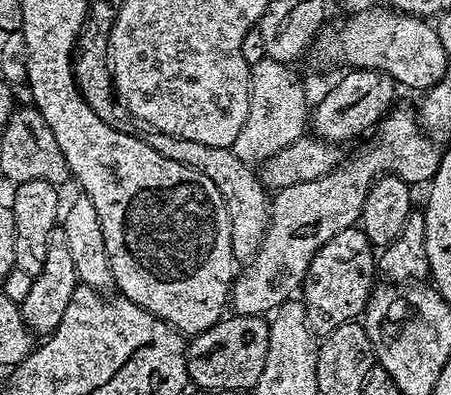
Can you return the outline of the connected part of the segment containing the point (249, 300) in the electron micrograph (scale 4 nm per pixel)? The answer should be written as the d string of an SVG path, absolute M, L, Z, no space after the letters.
M393 108L380 120L374 136L376 141L369 143L365 149L360 149L348 165L341 163L335 169L322 175L318 179L310 179L310 183L294 183L294 187L275 190L268 207L268 230L264 233L262 243L251 261L243 266L244 269L235 274L230 294L230 309L237 317L264 317L271 314L281 303L295 298L301 292L304 276L310 267L310 259L314 259L316 252L327 241L334 239L338 231L353 228L359 222L362 203L366 203L366 195L370 187L379 177L385 176L386 169L383 165L391 163L395 157L412 157L427 147L429 138L423 129L415 112L408 109Z

